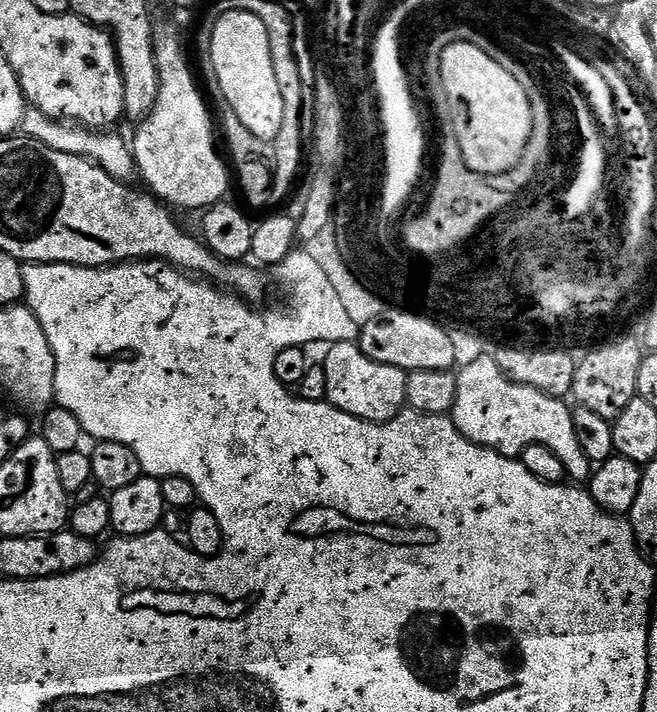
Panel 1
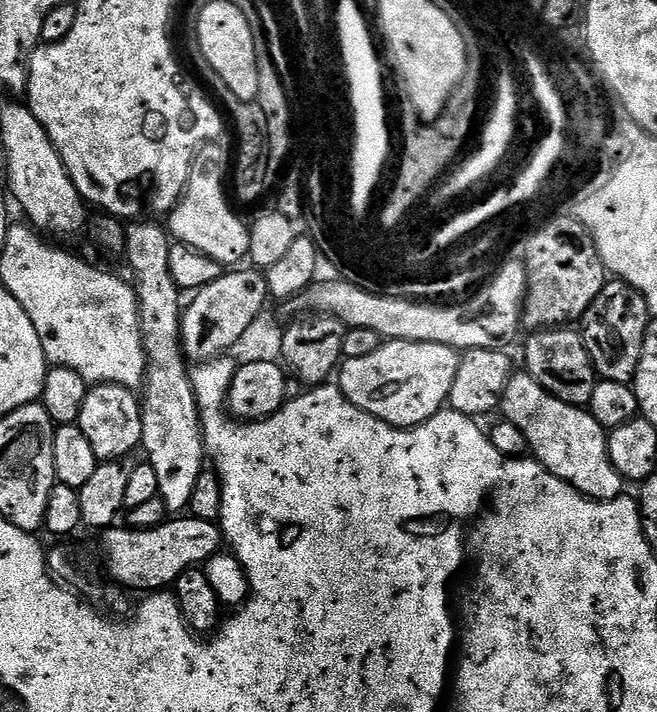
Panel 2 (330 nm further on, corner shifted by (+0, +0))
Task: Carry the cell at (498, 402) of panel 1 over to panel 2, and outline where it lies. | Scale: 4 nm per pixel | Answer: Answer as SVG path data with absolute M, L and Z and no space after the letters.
M517 371L510 378L504 391L502 416L503 419L514 422L514 426L518 426L518 430L526 434L531 455L543 468L577 488L582 495L589 496L592 500L617 500L625 491L624 477L618 474L618 470L614 470L610 462L606 429L584 408L575 408L573 404L554 398L554 394L545 390L533 376L528 375L527 371Z

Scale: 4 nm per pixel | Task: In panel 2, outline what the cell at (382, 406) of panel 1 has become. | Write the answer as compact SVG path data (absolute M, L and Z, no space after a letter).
M390 340L381 343L374 354L344 360L338 368L338 386L358 410L366 410L395 428L413 428L434 418L447 405L460 358L457 349L438 346L438 342Z

